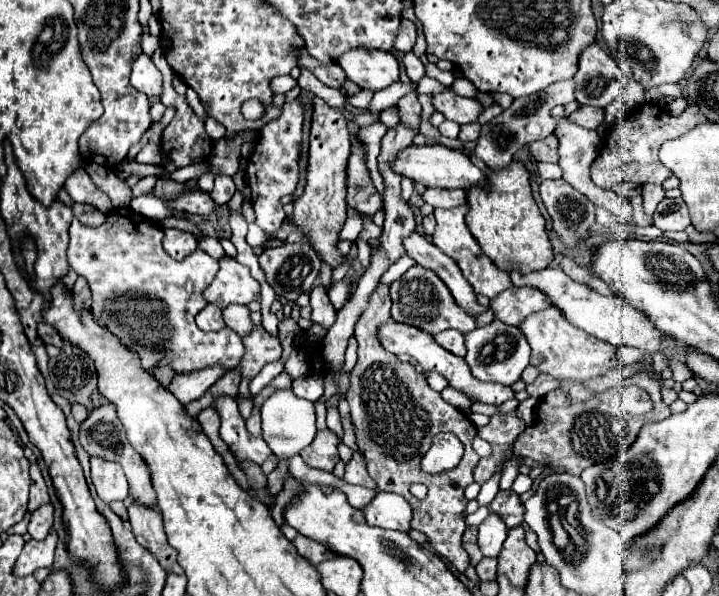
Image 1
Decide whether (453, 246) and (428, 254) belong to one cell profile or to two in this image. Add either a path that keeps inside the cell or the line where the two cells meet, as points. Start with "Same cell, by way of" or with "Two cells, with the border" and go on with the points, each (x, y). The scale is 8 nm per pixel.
Two cells, with the border (432, 242), (445, 255), (448, 255), (455, 261), (476, 296)

